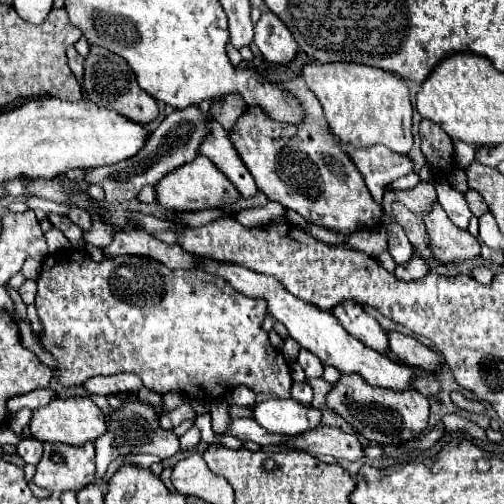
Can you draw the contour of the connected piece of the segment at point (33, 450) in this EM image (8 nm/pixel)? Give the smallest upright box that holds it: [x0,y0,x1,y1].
[16,439,42,465]

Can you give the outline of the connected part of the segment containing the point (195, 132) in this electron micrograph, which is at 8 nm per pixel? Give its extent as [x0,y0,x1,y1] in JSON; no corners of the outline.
[86,107,208,205]

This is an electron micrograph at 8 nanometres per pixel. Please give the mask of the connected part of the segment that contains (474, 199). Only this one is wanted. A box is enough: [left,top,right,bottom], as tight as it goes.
[466,195,488,217]

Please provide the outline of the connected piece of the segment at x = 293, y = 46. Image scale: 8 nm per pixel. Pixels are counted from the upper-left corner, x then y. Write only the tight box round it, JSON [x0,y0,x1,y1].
[254,11,298,63]

